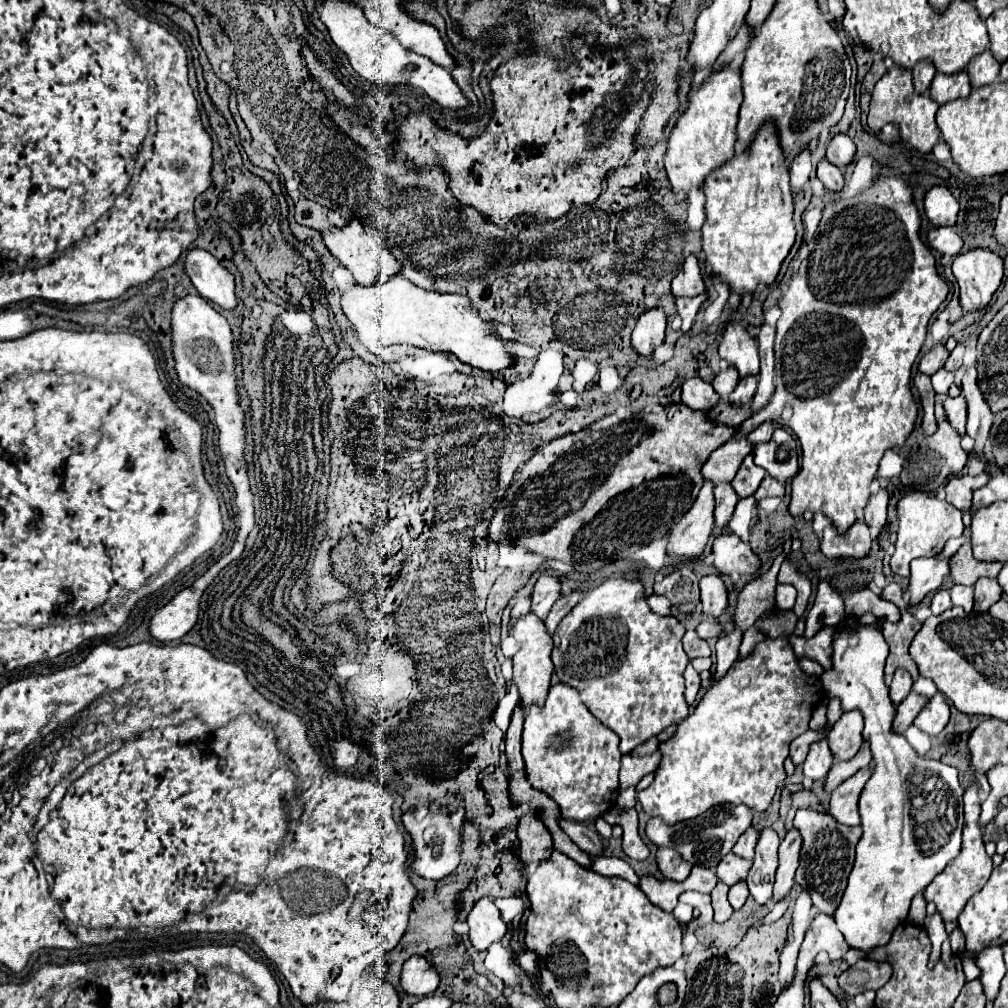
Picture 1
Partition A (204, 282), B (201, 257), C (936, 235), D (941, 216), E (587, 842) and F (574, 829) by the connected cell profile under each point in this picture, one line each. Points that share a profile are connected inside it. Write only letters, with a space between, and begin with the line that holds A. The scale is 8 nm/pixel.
A B
C
D
E F

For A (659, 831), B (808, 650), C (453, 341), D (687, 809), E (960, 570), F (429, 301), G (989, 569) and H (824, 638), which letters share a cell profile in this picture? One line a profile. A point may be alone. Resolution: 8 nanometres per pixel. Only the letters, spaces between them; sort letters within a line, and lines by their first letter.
A
B H
C F
D
E G

